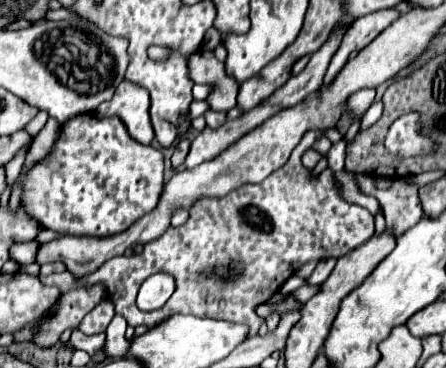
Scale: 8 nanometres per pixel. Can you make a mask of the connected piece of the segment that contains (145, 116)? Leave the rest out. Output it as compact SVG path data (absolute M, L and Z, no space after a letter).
M123 80L113 98L109 102L103 102L95 112L97 116L105 118L105 116L119 116L129 134L143 144L151 144L153 140L153 126L151 126L151 118L149 118L149 92L129 80Z

